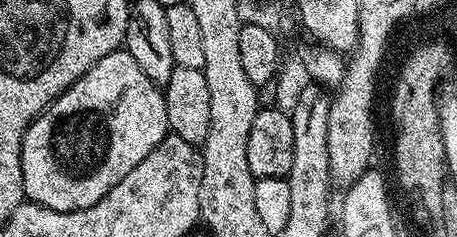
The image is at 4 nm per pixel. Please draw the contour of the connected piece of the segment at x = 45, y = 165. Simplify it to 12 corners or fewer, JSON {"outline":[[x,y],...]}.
{"outline":[[110,52],[26,128],[24,197],[90,208],[169,133]]}

